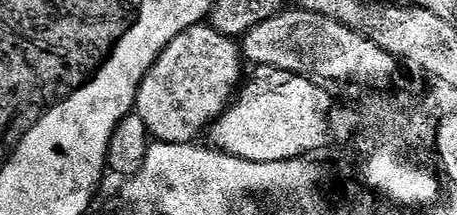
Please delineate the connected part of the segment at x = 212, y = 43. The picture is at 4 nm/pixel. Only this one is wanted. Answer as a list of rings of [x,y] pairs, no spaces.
[[[209,23],[194,25],[186,29],[154,61],[154,65],[146,73],[146,77],[138,88],[136,116],[144,119],[151,138],[168,143],[190,143],[195,140],[198,132],[214,124],[220,114],[234,99],[244,77],[244,58],[239,42],[232,37],[226,37],[216,31]]]

